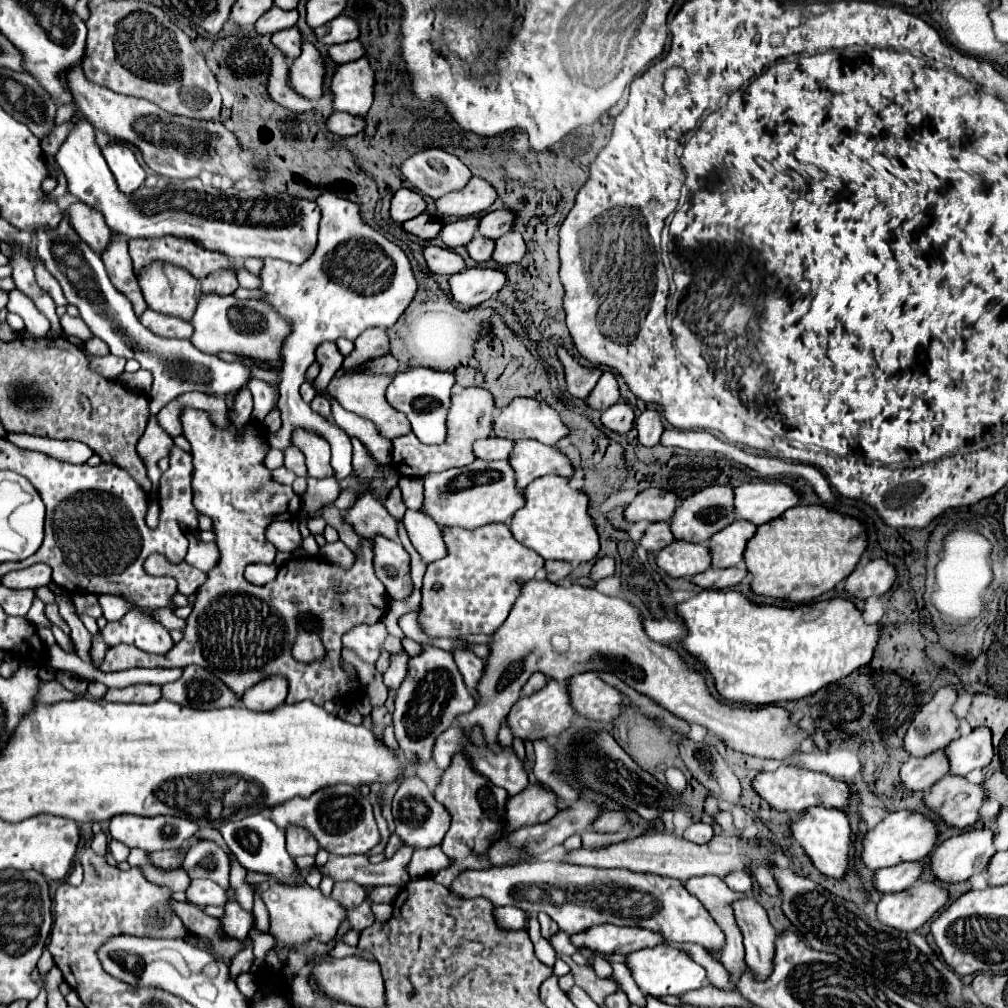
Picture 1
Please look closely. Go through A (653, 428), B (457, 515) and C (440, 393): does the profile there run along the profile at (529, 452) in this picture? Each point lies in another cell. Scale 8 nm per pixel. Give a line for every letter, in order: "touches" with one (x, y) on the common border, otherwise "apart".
A: apart
B: touches (514, 474)
C: apart

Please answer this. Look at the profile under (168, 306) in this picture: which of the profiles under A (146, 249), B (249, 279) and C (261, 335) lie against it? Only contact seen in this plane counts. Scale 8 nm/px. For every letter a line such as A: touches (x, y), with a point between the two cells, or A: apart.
A: touches (173, 265)
B: apart
C: touches (196, 307)

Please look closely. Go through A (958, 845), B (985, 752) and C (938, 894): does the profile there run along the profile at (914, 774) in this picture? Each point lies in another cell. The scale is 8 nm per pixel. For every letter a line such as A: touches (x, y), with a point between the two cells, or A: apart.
A: apart
B: touches (947, 759)
C: apart

